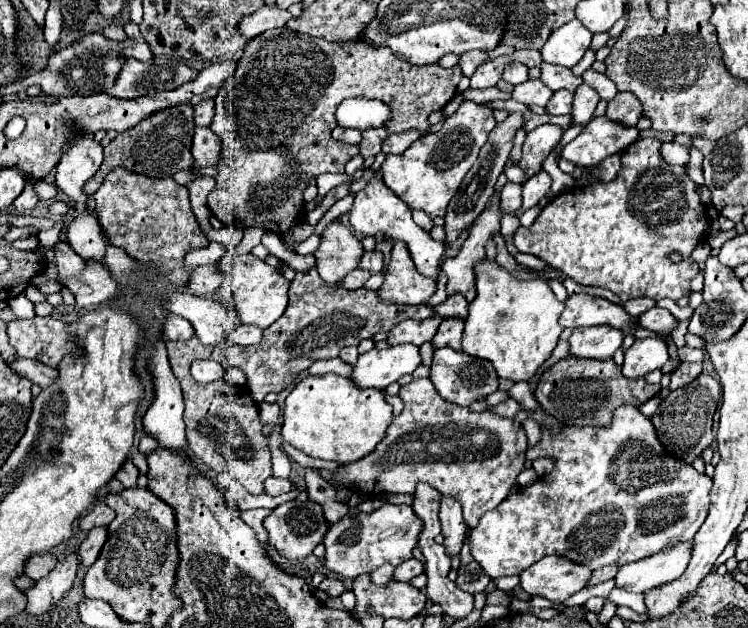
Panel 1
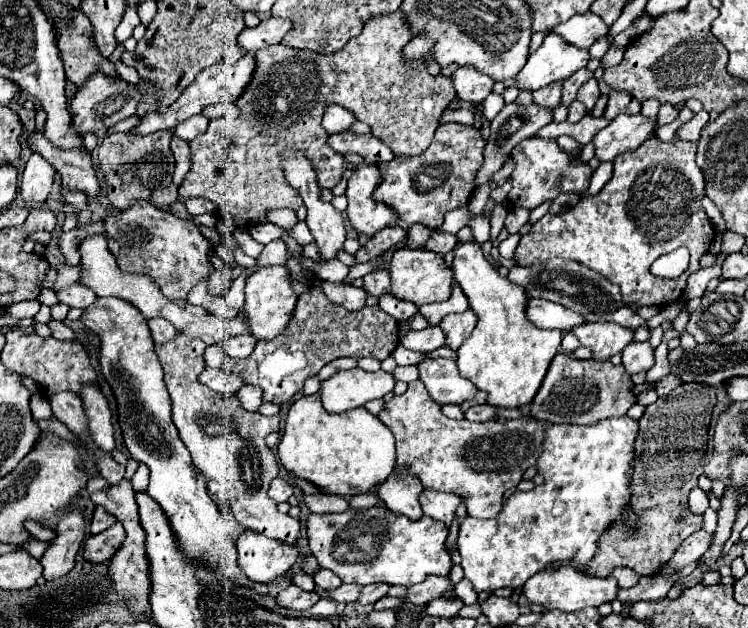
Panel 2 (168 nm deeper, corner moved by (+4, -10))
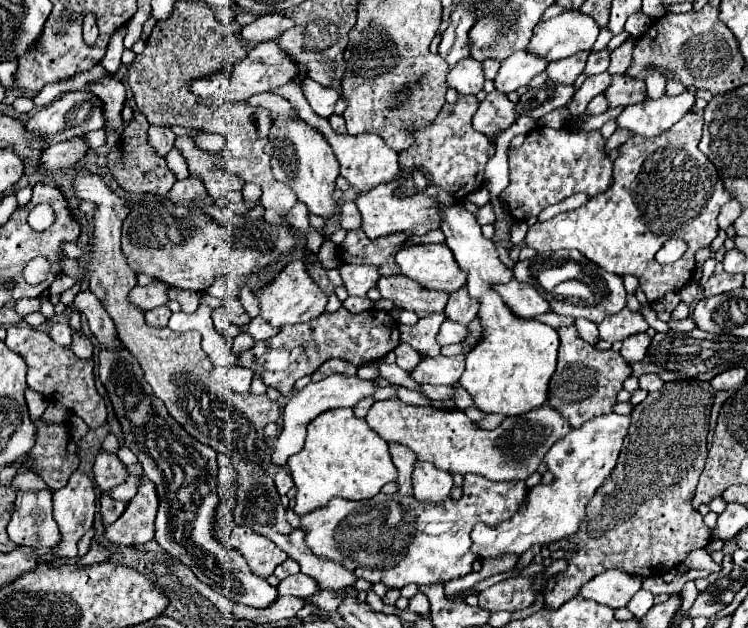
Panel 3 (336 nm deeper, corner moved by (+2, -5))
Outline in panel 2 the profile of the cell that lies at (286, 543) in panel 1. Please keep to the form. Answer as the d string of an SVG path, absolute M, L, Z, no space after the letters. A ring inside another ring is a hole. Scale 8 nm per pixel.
M244 531L236 545L238 567L256 583L268 583L284 575L302 557L298 543L280 543L256 531Z

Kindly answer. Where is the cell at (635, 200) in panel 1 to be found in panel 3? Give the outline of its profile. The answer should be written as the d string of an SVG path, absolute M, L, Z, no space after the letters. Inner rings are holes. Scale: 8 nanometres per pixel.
M690 112L654 138L632 136L620 146L620 156L614 162L612 188L572 212L530 226L526 234L528 246L538 252L576 248L606 272L620 276L632 274L638 278L648 302L682 290L692 280L696 250L712 244L718 234L718 212L730 200L730 192L722 186L718 170L698 150L702 126L704 118ZM672 236L686 240L688 252L678 264L662 266L654 260L654 254Z

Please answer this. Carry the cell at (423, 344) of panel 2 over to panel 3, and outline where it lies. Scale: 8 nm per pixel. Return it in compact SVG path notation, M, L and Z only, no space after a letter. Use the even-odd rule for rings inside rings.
M446 318L444 324L440 326L436 342L440 346L444 346L444 344L458 344L458 342L464 342L466 336L468 336L468 326L462 326L462 324L452 322L452 320Z

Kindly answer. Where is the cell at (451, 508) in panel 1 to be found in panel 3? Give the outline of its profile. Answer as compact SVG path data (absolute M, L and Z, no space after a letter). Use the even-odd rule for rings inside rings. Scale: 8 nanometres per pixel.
M416 460L414 472L412 472L412 488L414 488L414 498L420 502L442 502L450 496L454 482L452 476L446 474L444 470L438 470L432 462L420 462Z

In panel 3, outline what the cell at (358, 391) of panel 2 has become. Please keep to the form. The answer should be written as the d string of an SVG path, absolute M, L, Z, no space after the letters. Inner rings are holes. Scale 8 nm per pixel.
M334 374L328 376L320 382L310 382L304 390L296 392L288 404L284 406L284 414L282 414L282 426L280 426L280 434L276 436L276 440L272 442L272 454L270 454L270 462L274 466L286 466L288 458L298 454L304 446L306 440L306 426L320 416L326 410L334 410L334 408L352 408L356 406L356 402L360 402L366 396L372 396L376 390L374 382L370 380L360 380L358 376L342 376L342 374Z

